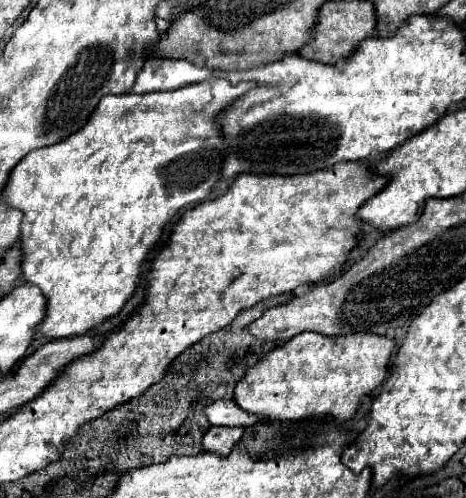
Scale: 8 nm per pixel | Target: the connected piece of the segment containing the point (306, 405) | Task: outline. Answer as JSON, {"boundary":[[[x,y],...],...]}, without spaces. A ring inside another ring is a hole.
{"boundary":[[[317,332],[297,334],[283,346],[273,348],[269,354],[265,354],[263,360],[259,360],[255,366],[247,370],[247,374],[235,388],[235,402],[243,410],[265,416],[273,422],[311,422],[329,418],[335,422],[347,422],[357,412],[361,398],[371,394],[387,376],[387,362],[393,348],[395,340],[389,340],[387,336],[379,334],[349,334],[341,338],[325,338]]]}

